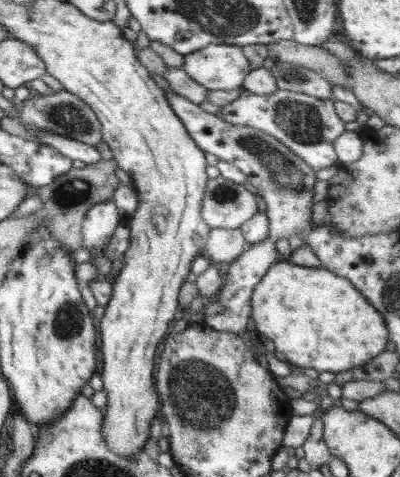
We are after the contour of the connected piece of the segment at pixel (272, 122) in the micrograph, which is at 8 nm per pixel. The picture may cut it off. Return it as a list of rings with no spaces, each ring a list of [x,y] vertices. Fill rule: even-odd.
[[[244,89],[243,94],[226,104],[215,115],[222,117],[223,121],[257,128],[275,136],[317,172],[339,162],[334,142],[345,132],[345,126],[335,112],[334,100],[321,100],[305,93],[281,89],[261,96]]]

